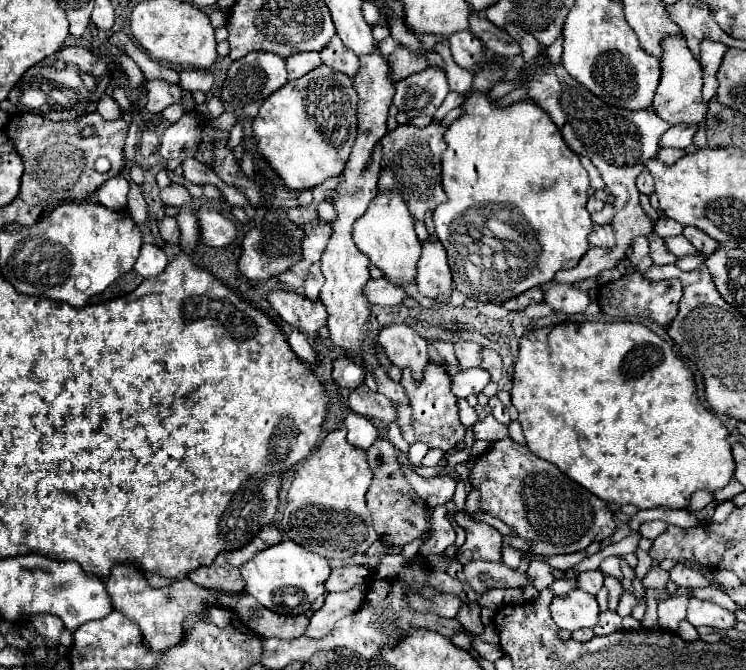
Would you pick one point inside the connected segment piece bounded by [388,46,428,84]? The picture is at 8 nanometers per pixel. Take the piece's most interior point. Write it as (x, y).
(402, 63)

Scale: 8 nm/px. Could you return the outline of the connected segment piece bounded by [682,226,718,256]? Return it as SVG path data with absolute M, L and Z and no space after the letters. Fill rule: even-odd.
M684 226L684 232L682 232L684 236L686 236L686 240L702 254L702 256L710 256L716 248L718 248L718 242L716 240L712 240L708 234L704 234L702 230L698 230L698 228L694 228L694 226Z

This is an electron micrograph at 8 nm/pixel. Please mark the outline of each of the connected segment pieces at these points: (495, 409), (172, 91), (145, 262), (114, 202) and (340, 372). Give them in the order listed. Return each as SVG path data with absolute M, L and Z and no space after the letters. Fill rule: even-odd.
M497 397L490 398L488 405L492 408L492 414L498 422L506 425L511 422L507 409Z
M152 80L146 86L146 96L148 96L146 108L152 114L160 114L166 106L182 102L182 88L168 84L164 80Z
M144 244L140 250L140 256L134 264L134 272L140 274L142 278L154 278L154 276L162 274L166 264L168 264L168 260L166 260L166 254L162 252L162 248L158 248L156 244Z
M116 176L116 178L106 180L96 190L96 196L102 206L120 212L120 210L126 210L126 206L128 206L128 190L130 190L128 180L124 176Z
M342 356L342 358L336 358L334 362L332 362L332 380L338 384L338 386L342 386L342 388L350 388L350 390L354 390L354 388L358 388L362 382L364 382L364 368L358 364L358 362L354 362L352 358L346 358L346 356Z

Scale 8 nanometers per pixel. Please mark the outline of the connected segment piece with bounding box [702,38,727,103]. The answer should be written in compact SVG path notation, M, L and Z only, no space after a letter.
M705 38L702 41L702 68L704 68L704 103L716 94L716 72L722 62L727 47Z

